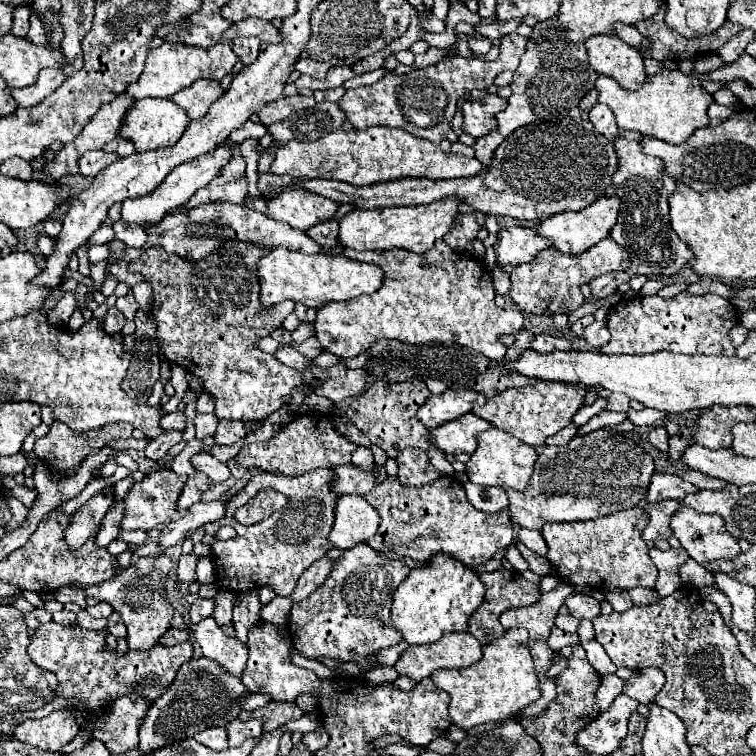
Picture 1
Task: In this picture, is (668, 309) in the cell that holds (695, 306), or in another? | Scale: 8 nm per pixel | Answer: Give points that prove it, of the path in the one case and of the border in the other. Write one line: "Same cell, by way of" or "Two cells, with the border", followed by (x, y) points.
Same cell, by way of (682, 306)

